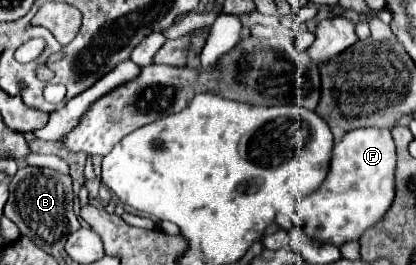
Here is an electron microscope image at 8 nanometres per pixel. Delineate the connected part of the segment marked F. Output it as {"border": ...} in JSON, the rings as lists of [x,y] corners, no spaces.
{"border":[[[357,128],[345,134],[333,148],[325,184],[311,196],[305,196],[305,200],[298,201],[297,214],[305,220],[303,232],[317,242],[333,246],[359,240],[365,230],[383,220],[393,204],[395,162],[395,142],[387,128]]]}

